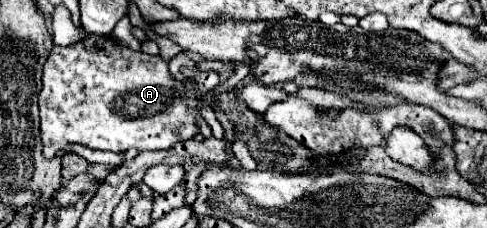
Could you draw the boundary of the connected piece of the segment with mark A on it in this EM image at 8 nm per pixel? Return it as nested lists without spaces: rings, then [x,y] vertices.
[[[85,36],[73,46],[53,46],[45,66],[43,66],[43,90],[39,94],[39,110],[41,110],[41,140],[43,140],[43,156],[53,158],[57,150],[65,148],[71,142],[97,148],[97,150],[109,150],[109,152],[123,152],[129,148],[137,150],[169,150],[177,142],[189,140],[199,134],[197,120],[201,120],[201,108],[207,106],[215,112],[223,112],[229,122],[235,126],[237,132],[245,130],[261,130],[261,126],[269,126],[261,114],[249,110],[237,98],[237,90],[225,90],[215,92],[209,90],[205,94],[199,94],[197,84],[189,78],[183,82],[177,80],[169,72],[169,62],[163,60],[159,54],[149,56],[143,52],[135,52],[131,48],[115,44],[115,40],[97,38],[97,36]]]

